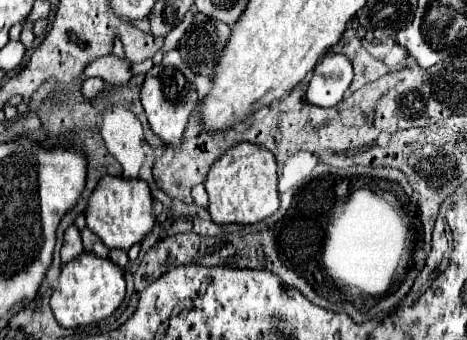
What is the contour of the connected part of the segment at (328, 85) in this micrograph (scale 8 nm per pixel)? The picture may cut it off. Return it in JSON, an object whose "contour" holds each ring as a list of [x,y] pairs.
{"contour":[[[326,55],[316,67],[306,99],[318,107],[334,107],[352,83],[352,63],[344,55]]]}

